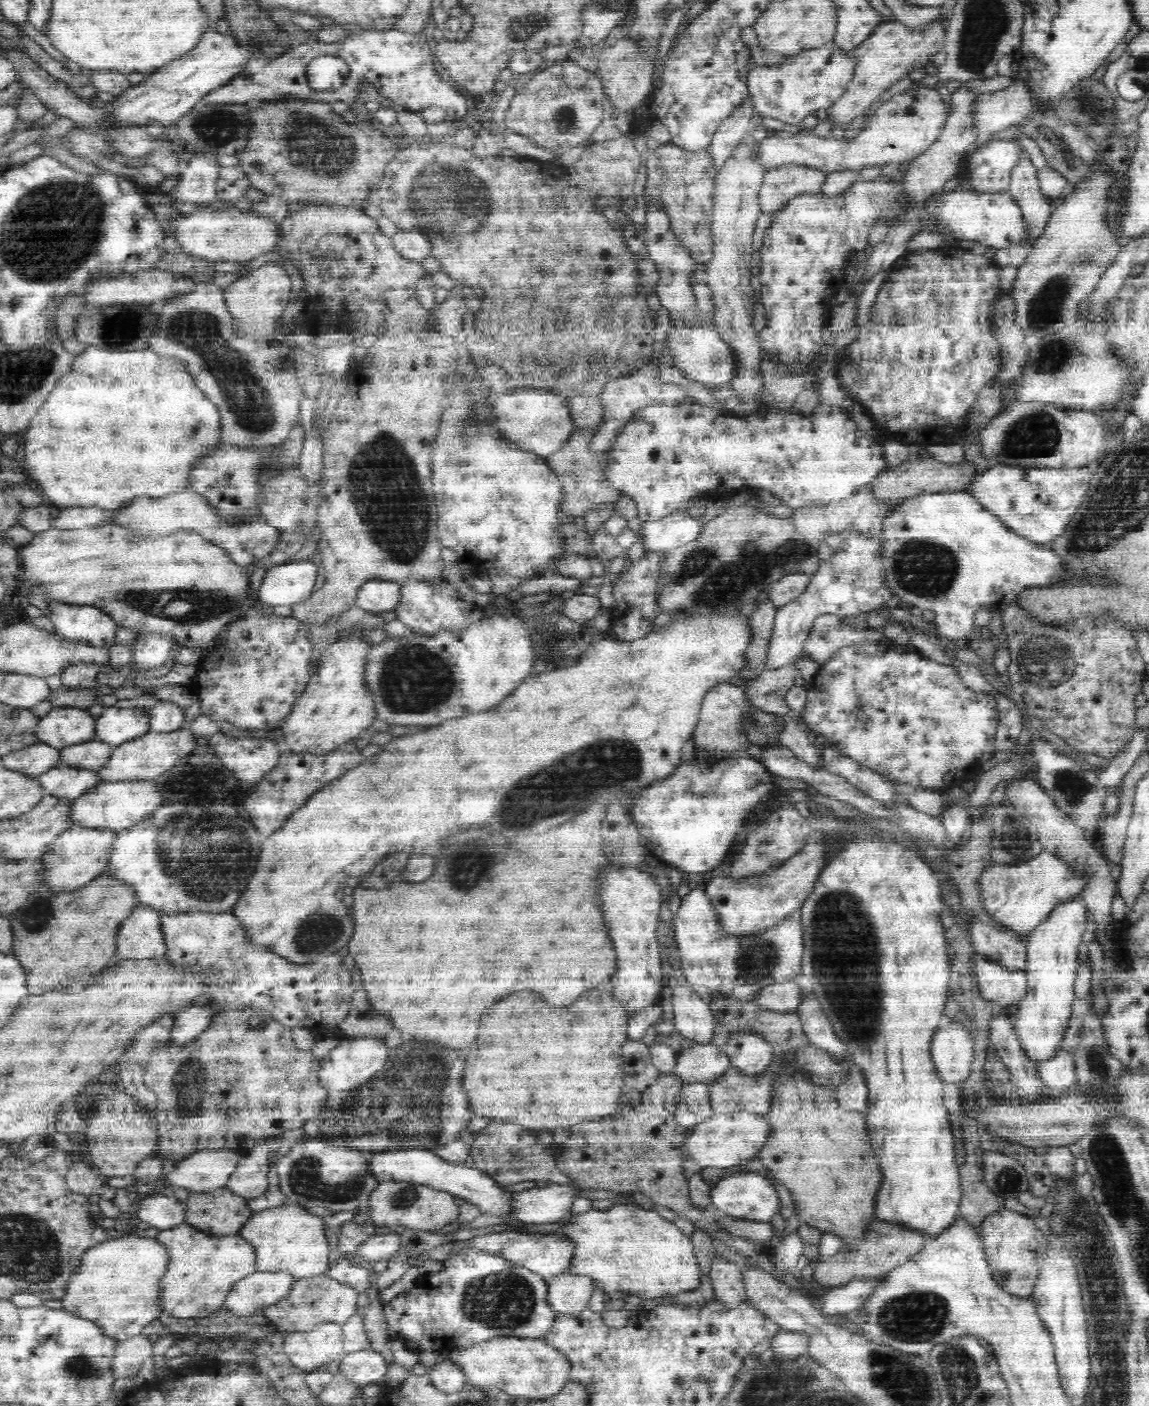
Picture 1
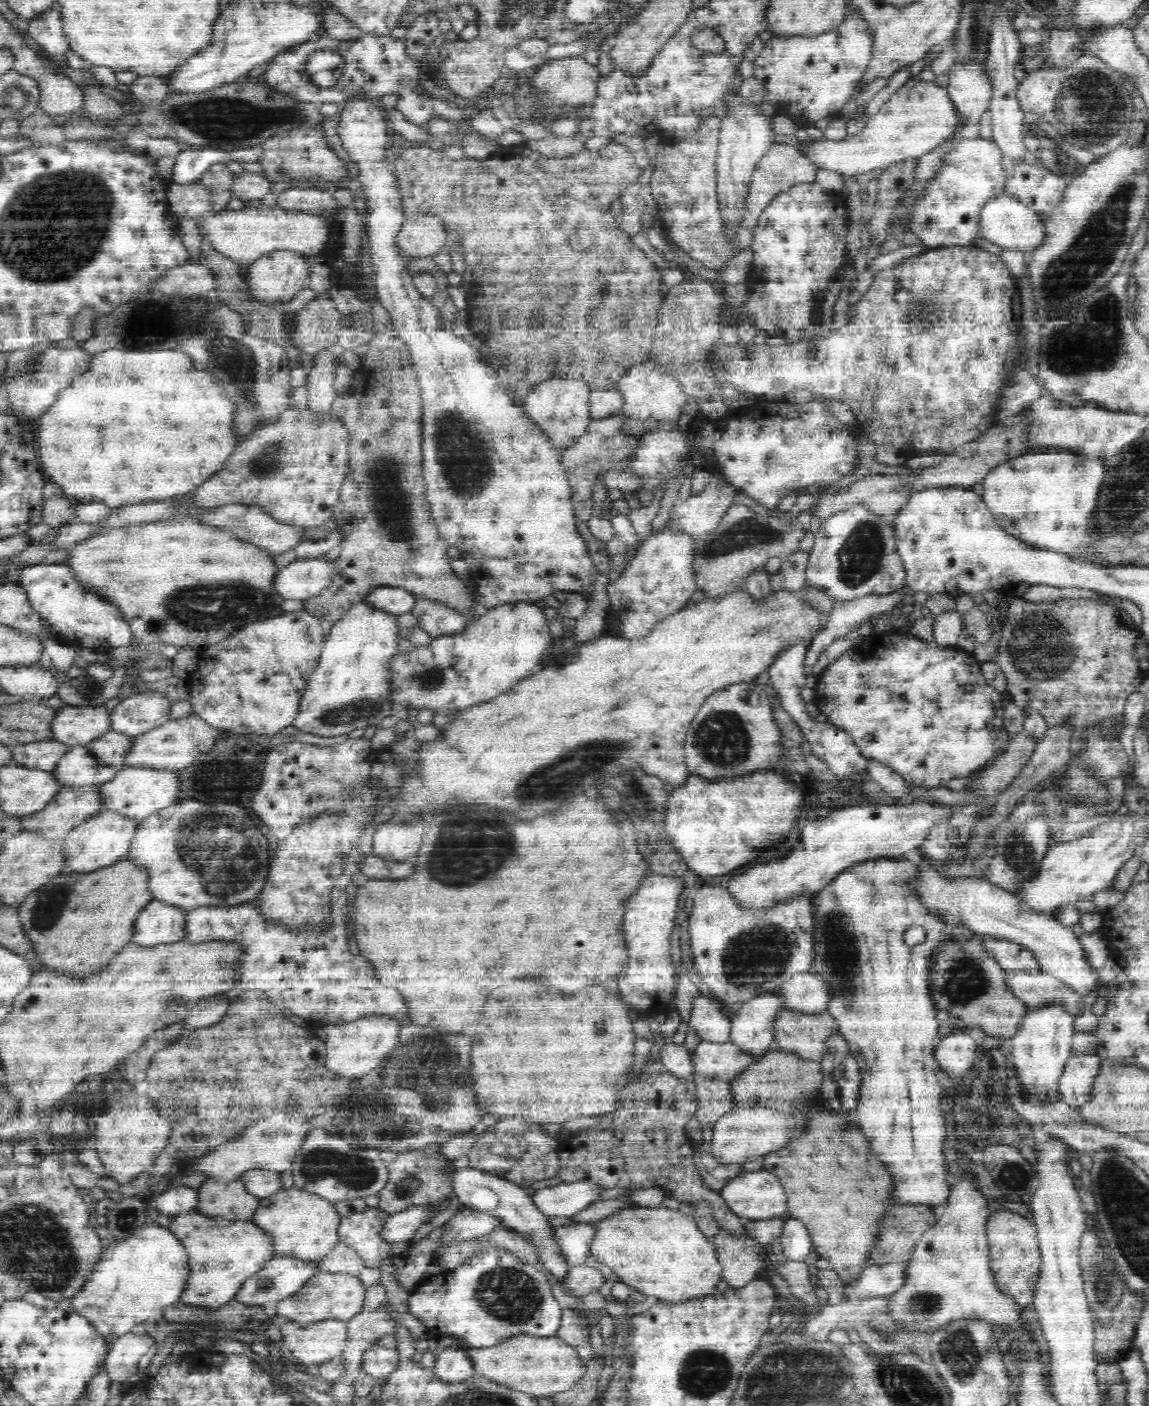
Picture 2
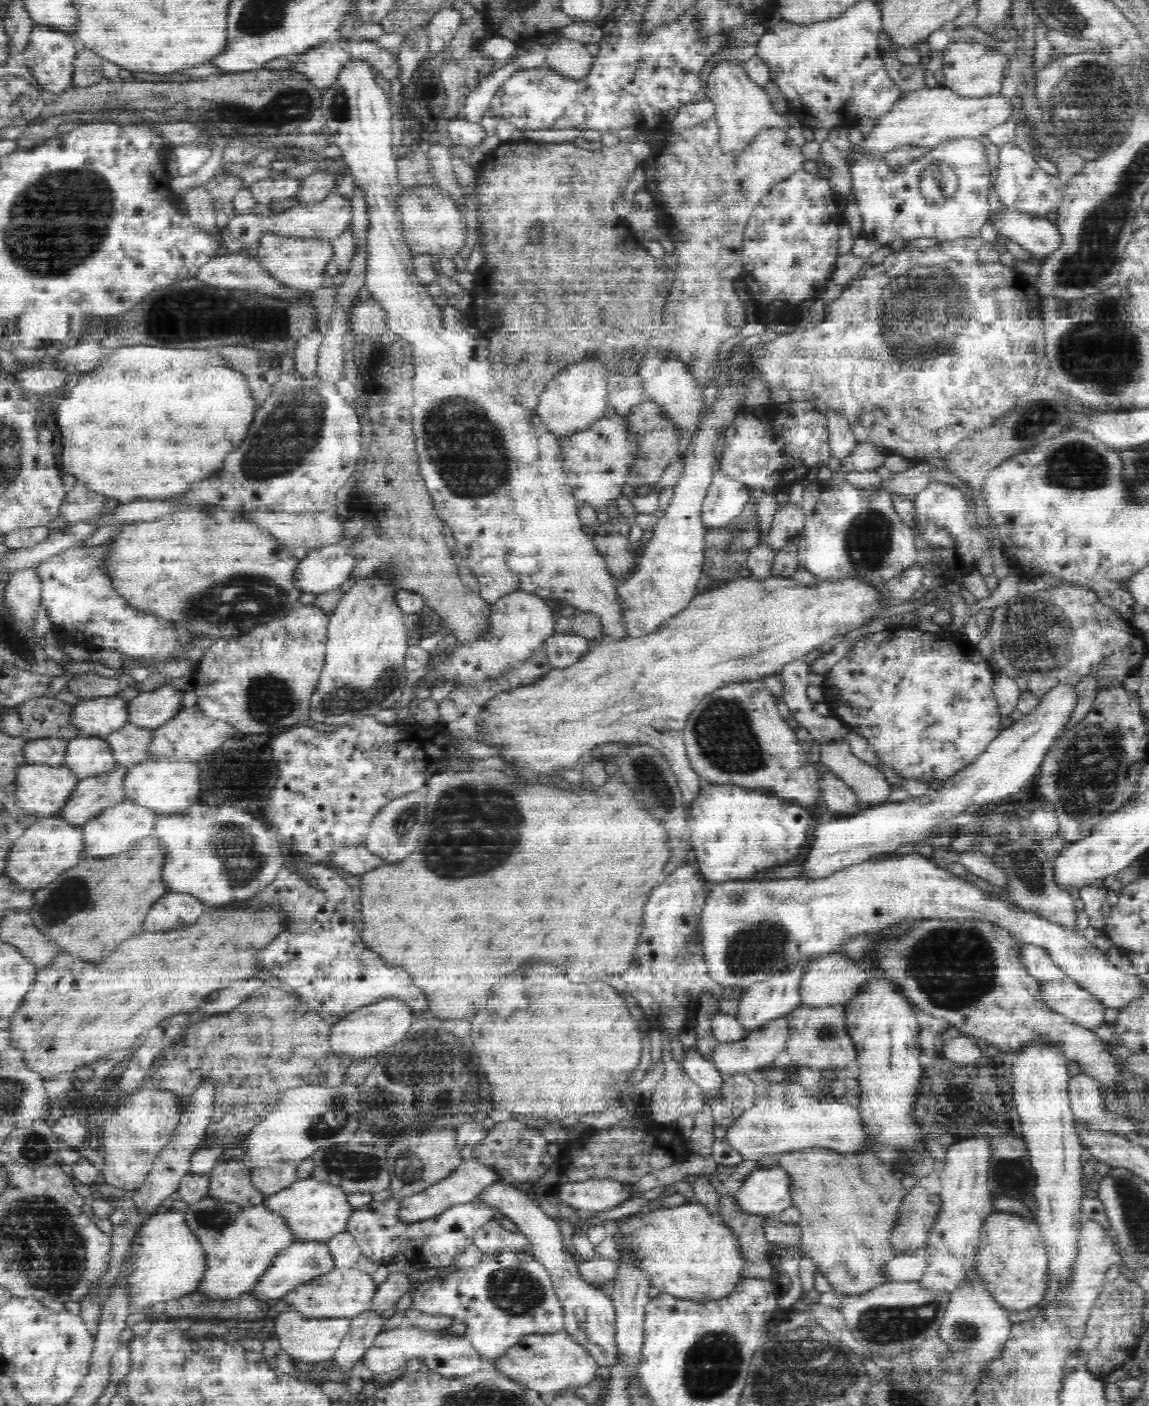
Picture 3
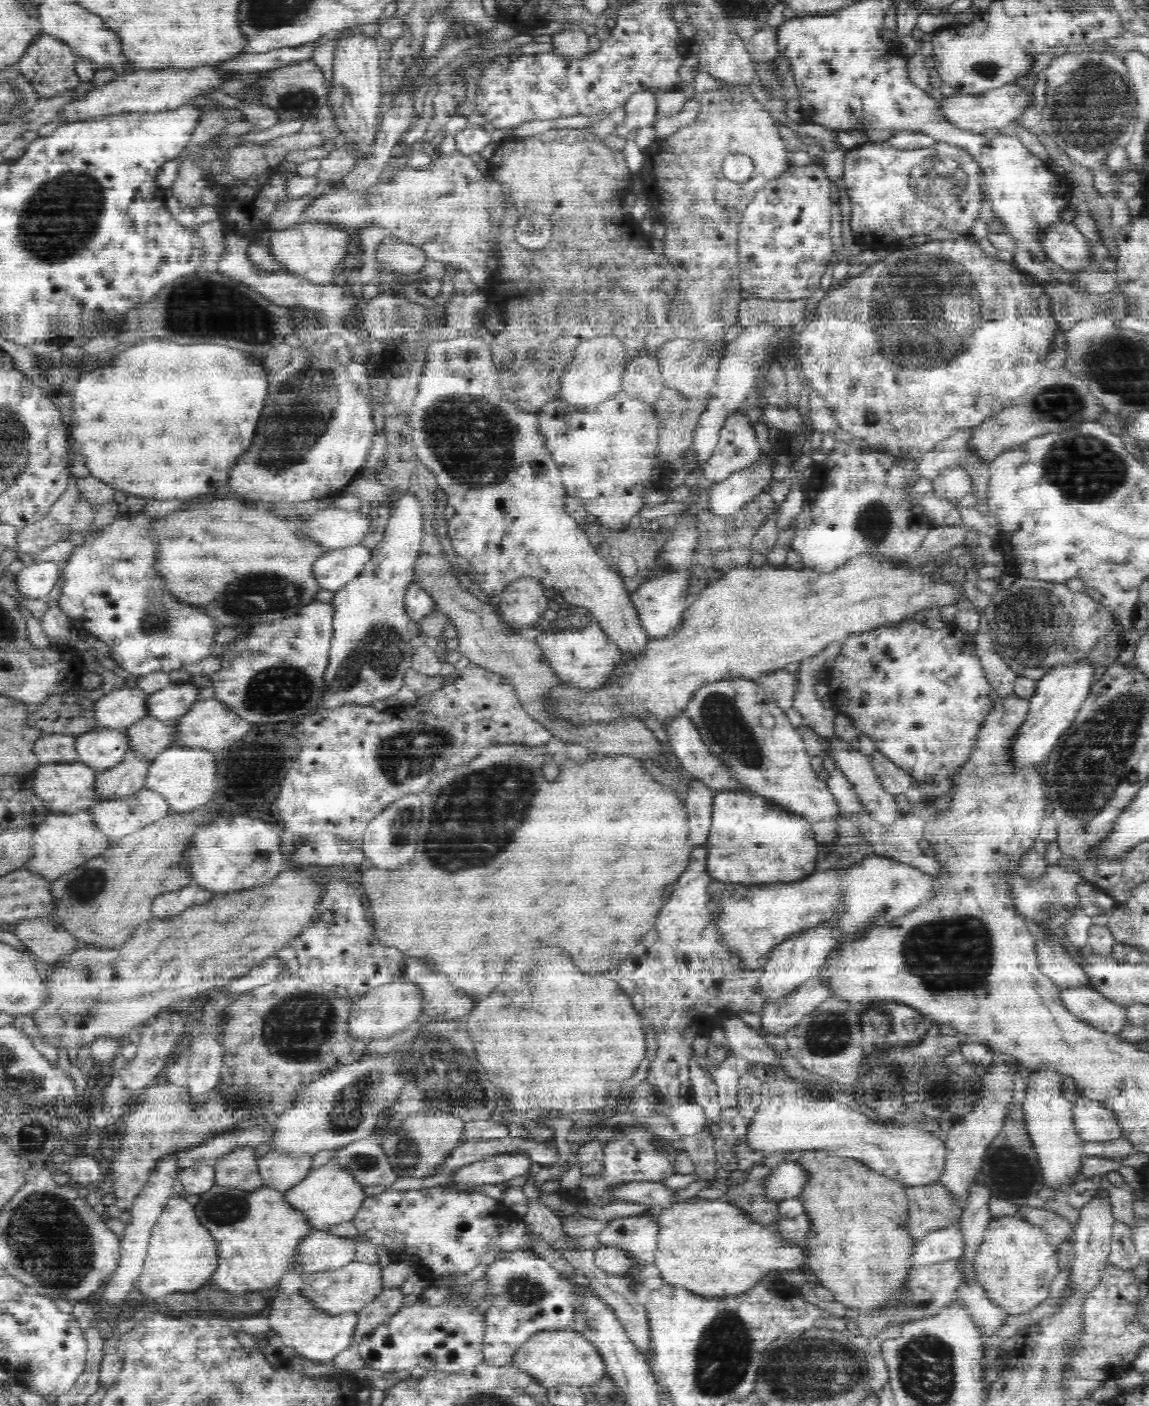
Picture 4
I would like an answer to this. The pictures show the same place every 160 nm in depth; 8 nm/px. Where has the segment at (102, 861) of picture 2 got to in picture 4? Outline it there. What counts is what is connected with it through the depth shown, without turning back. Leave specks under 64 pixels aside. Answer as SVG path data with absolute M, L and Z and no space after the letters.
M144 788L136 794L102 799L90 811L93 821L117 843L124 834L132 834L170 814L171 806L164 794Z

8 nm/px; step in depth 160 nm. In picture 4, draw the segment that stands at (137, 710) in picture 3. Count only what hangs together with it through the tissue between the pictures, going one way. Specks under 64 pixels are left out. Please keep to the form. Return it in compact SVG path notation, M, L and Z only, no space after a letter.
M191 682L170 683L163 689L156 691L149 698L149 714L160 719L173 719L183 717L192 708L195 702L200 701L201 690Z

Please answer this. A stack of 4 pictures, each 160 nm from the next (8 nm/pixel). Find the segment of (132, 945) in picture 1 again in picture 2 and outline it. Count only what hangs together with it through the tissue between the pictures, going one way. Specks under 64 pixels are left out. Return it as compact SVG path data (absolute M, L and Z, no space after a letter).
M156 900L149 902L135 924L134 942L146 946L158 942L176 942L185 938L188 929L189 909L173 903Z

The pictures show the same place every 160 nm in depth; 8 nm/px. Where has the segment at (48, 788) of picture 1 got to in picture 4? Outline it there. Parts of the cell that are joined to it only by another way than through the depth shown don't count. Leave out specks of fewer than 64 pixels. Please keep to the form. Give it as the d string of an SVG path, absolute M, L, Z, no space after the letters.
M96 728L77 736L80 762L85 762L99 772L120 764L131 750L128 731L118 728Z

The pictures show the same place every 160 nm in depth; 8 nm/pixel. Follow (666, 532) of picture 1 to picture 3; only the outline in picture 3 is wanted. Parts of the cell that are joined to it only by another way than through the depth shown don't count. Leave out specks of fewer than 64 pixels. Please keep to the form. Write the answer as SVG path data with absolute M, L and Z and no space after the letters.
M716 470L703 504L702 519L705 527L728 526L752 500L750 487Z

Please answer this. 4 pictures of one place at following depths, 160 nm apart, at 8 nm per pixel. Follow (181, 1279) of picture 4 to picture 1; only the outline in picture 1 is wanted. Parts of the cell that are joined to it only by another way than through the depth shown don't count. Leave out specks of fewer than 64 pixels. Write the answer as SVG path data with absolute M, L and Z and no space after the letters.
M132 1232L125 1234L124 1238L108 1239L94 1244L85 1256L86 1258L82 1258L82 1266L77 1270L78 1274L75 1274L73 1280L69 1282L69 1292L61 1300L64 1309L94 1321L106 1336L117 1341L140 1335L146 1325L155 1318L160 1318L165 1310L165 1302L162 1302L164 1278L174 1262L170 1257L169 1247L160 1238L139 1236Z

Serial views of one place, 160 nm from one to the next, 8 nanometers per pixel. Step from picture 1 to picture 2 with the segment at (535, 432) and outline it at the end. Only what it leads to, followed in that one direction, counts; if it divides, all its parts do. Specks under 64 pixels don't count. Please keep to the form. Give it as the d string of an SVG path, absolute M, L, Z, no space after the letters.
M583 376L552 378L548 382L542 382L542 386L535 386L530 392L530 398L526 398L526 402L522 403L522 407L527 410L529 417L542 427L554 447L564 452L587 433L589 424L594 420L590 406L592 390L592 386Z

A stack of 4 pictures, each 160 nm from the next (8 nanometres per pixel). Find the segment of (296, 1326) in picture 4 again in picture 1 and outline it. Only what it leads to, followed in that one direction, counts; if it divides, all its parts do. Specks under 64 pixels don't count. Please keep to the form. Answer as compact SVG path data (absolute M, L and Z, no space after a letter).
M326 1321L309 1331L282 1332L286 1356L301 1372L324 1369L344 1353L342 1327L340 1323Z

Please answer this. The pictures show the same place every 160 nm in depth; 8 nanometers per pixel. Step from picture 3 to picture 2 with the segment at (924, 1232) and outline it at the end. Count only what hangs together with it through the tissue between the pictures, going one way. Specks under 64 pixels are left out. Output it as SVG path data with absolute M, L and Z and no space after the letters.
M894 1203L881 1222L881 1234L873 1248L873 1263L910 1260L915 1244L935 1222L936 1204Z

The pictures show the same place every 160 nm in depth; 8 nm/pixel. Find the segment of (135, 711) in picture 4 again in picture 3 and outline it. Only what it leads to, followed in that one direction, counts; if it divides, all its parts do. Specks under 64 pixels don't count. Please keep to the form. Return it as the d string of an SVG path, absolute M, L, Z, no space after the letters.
M120 696L85 699L74 707L74 722L84 735L107 737L129 720L129 702Z

